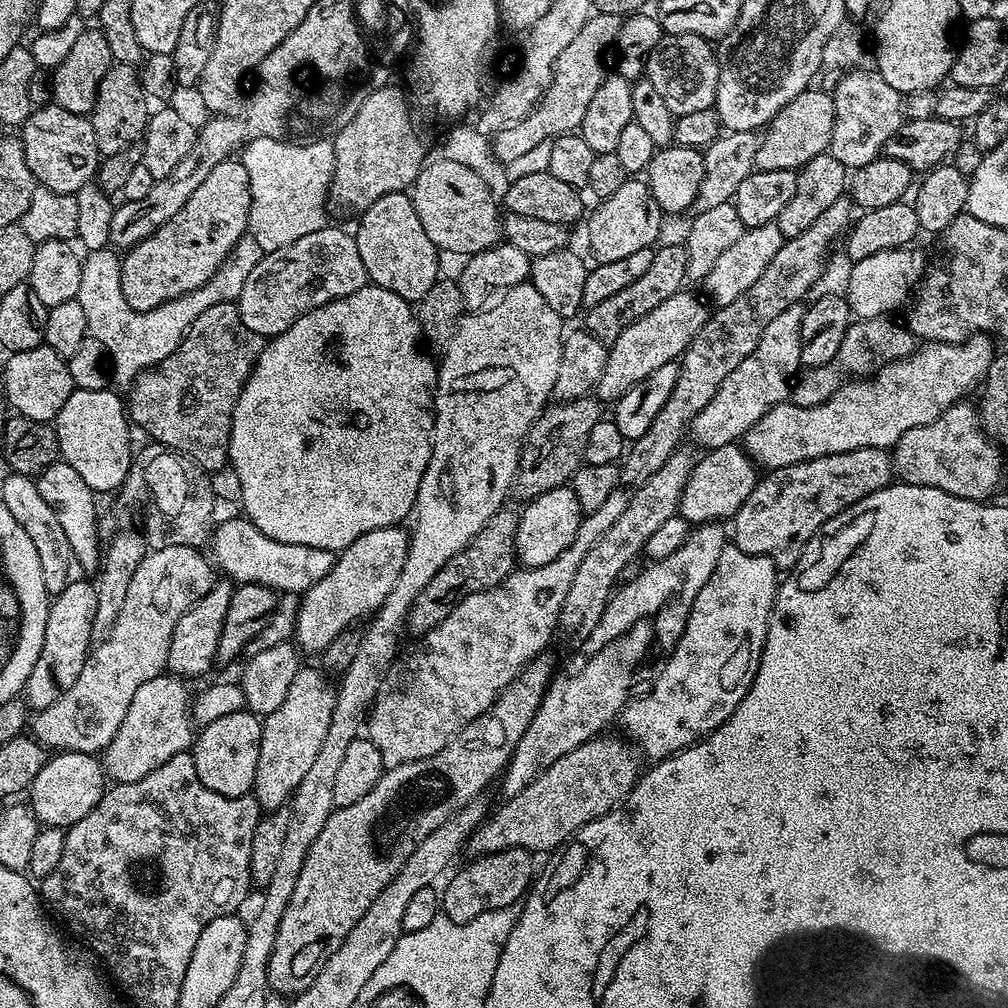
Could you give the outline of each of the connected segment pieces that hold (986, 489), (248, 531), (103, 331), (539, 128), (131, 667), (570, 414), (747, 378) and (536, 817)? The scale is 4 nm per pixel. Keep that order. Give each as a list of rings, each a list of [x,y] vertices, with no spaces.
[[[961,402],[947,408],[934,422],[906,430],[890,455],[895,475],[905,484],[930,486],[958,498],[988,502],[1004,480],[1004,456],[1000,452],[1001,445],[980,427],[977,409]]]
[[[239,519],[224,520],[221,524],[219,521],[210,537],[211,559],[219,571],[220,568],[224,571],[221,573],[227,579],[236,584],[261,584],[276,589],[280,594],[286,592],[302,594],[310,590],[310,586],[322,582],[326,574],[330,574],[337,553],[314,546],[298,546],[266,538],[266,534],[262,534],[262,530],[258,530],[258,526],[254,526],[251,520]]]
[[[246,234],[238,238],[224,265],[201,288],[179,296],[177,300],[166,302],[154,310],[139,312],[128,305],[122,294],[121,257],[108,246],[89,251],[82,260],[82,283],[78,285],[75,299],[86,314],[88,335],[102,342],[108,352],[111,379],[115,383],[117,380],[124,384],[123,386],[131,385],[141,372],[159,366],[167,356],[174,354],[198,314],[210,310],[210,306],[215,304],[231,304],[238,299],[242,294],[242,286],[246,286],[246,278],[250,278],[254,266],[258,266],[264,254],[254,238]]]
[[[596,12],[586,22],[586,26],[578,30],[574,42],[570,42],[570,46],[566,46],[566,50],[558,54],[558,62],[554,62],[552,71],[552,85],[536,104],[535,110],[522,122],[518,122],[518,126],[510,126],[510,130],[502,130],[491,137],[492,152],[501,160],[501,165],[507,166],[516,161],[532,147],[538,146],[538,142],[550,142],[558,136],[567,136],[579,129],[582,117],[586,114],[586,106],[590,106],[594,93],[604,81],[604,51],[607,48],[609,51],[615,45],[621,23],[621,17]]]
[[[166,546],[145,551],[130,579],[118,618],[108,635],[89,651],[74,686],[54,706],[41,708],[31,717],[32,739],[56,752],[103,753],[114,734],[118,734],[130,702],[134,702],[134,690],[167,669],[170,634],[174,634],[178,618],[198,598],[206,598],[214,583],[212,572],[209,557],[198,548]]]
[[[591,395],[577,400],[549,403],[532,423],[532,428],[524,437],[524,446],[520,450],[520,469],[516,471],[515,487],[520,488],[524,498],[546,494],[546,490],[565,487],[572,475],[584,463],[586,438],[590,430],[602,419],[601,401]]]
[[[791,304],[766,330],[762,330],[762,338],[758,346],[746,358],[746,362],[738,365],[718,386],[718,394],[706,402],[706,406],[692,420],[690,436],[701,444],[701,449],[711,450],[727,444],[735,444],[774,406],[785,403],[790,396],[790,385],[794,377],[801,371],[800,331],[805,305]]]
[[[608,735],[594,736],[582,746],[570,750],[570,754],[562,754],[562,758],[558,758],[554,766],[538,774],[538,778],[534,778],[530,786],[526,786],[516,796],[507,797],[503,801],[505,804],[493,816],[491,813],[472,833],[472,838],[466,845],[467,851],[472,851],[476,856],[489,856],[492,852],[501,852],[507,848],[522,848],[525,852],[546,854],[551,844],[556,844],[557,840],[567,844],[579,828],[602,818],[607,812],[623,804],[642,775],[642,756],[627,739],[619,740],[616,736]]]

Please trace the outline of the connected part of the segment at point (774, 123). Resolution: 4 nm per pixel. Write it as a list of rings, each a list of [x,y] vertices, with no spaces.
[[[810,86],[798,98],[786,102],[782,110],[763,129],[756,155],[755,171],[798,170],[810,158],[825,155],[832,147],[834,134],[834,102],[832,92]]]

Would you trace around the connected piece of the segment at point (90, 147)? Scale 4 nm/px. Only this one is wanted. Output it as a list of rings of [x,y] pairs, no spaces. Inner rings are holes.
[[[51,102],[45,104],[45,108],[37,107],[32,111],[30,118],[26,118],[18,132],[22,146],[26,150],[26,166],[30,166],[37,185],[48,188],[51,192],[75,194],[84,184],[93,183],[96,169],[99,168],[102,159],[98,142],[94,138],[94,126],[88,116],[70,114],[70,110],[62,110]]]

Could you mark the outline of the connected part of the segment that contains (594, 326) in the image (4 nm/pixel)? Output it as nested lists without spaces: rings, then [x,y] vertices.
[[[661,243],[655,249],[654,262],[650,262],[650,267],[646,270],[646,274],[642,274],[642,278],[636,279],[632,285],[626,286],[626,290],[618,290],[618,294],[598,302],[598,306],[589,308],[583,313],[583,316],[585,315],[583,327],[591,336],[598,338],[598,342],[611,346],[618,338],[618,334],[622,334],[622,330],[626,330],[626,326],[630,326],[630,322],[638,322],[638,318],[642,318],[642,314],[650,314],[650,310],[654,310],[654,306],[666,302],[666,298],[670,298],[670,294],[679,292],[685,287],[688,280],[687,247],[683,243],[663,244]]]

